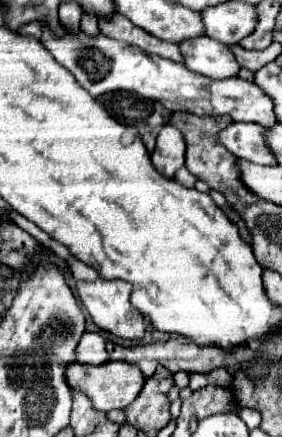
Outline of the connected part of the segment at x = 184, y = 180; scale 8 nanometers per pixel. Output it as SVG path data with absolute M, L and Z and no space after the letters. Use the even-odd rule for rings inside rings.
M182 167L182 169L178 169L178 171L176 171L174 181L176 181L176 183L180 183L180 185L184 185L184 187L194 187L196 177L194 177L186 167Z

